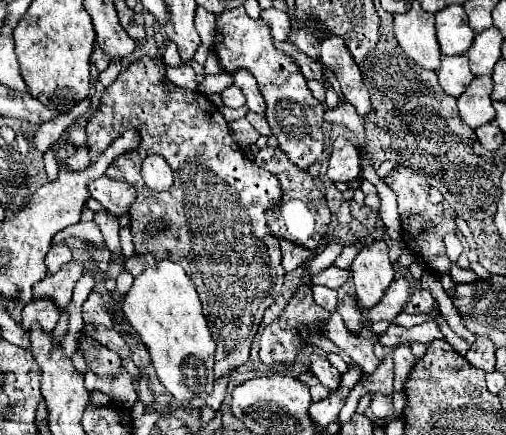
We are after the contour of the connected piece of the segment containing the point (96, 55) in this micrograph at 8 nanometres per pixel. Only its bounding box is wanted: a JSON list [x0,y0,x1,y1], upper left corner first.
[91,48,109,72]

